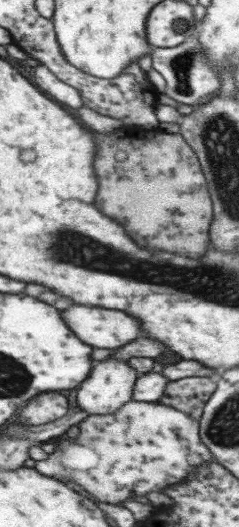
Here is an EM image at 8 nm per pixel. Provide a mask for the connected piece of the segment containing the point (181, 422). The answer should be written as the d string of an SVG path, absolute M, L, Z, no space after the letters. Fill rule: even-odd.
M133 400L117 413L90 415L78 427L81 437L74 442L66 437L56 439L57 449L47 459L36 461L34 467L43 475L68 485L69 481L83 483L85 491L103 503L122 504L137 495L145 497L151 491L183 483L189 473L196 473L201 466L216 461L216 455L201 440L200 420L160 402ZM129 463L131 467L121 467ZM147 467L151 469L145 471ZM151 473L157 477L151 477Z

